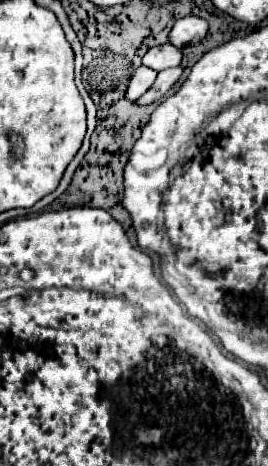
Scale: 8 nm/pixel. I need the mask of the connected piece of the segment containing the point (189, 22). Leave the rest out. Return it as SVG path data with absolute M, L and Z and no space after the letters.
M186 16L186 18L180 18L174 28L170 30L170 42L172 46L176 48L182 48L182 46L188 46L188 44L198 44L208 32L208 22L198 18L198 16Z

